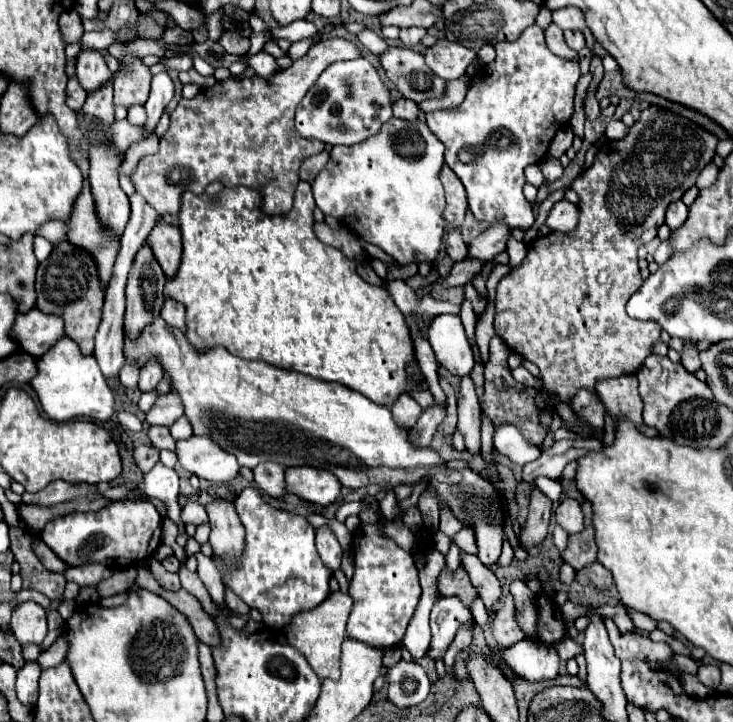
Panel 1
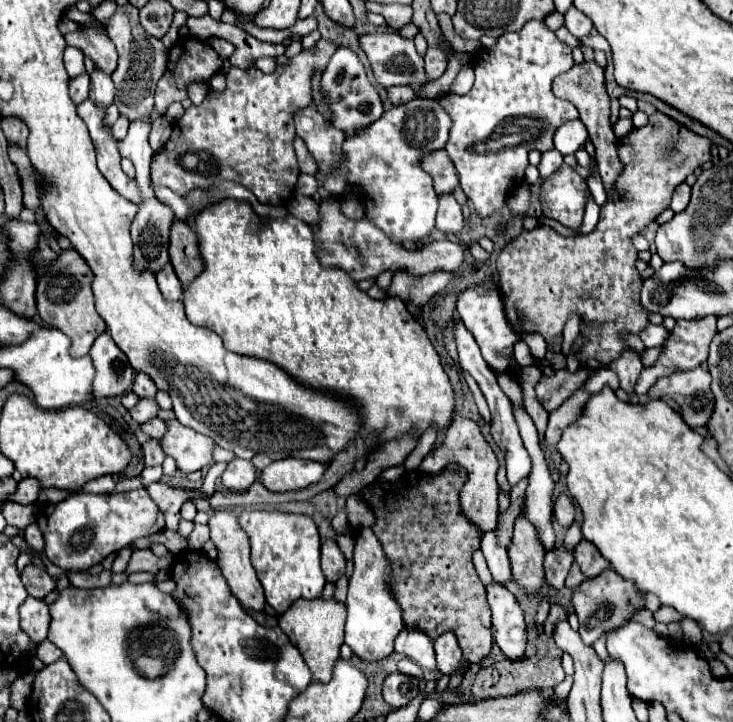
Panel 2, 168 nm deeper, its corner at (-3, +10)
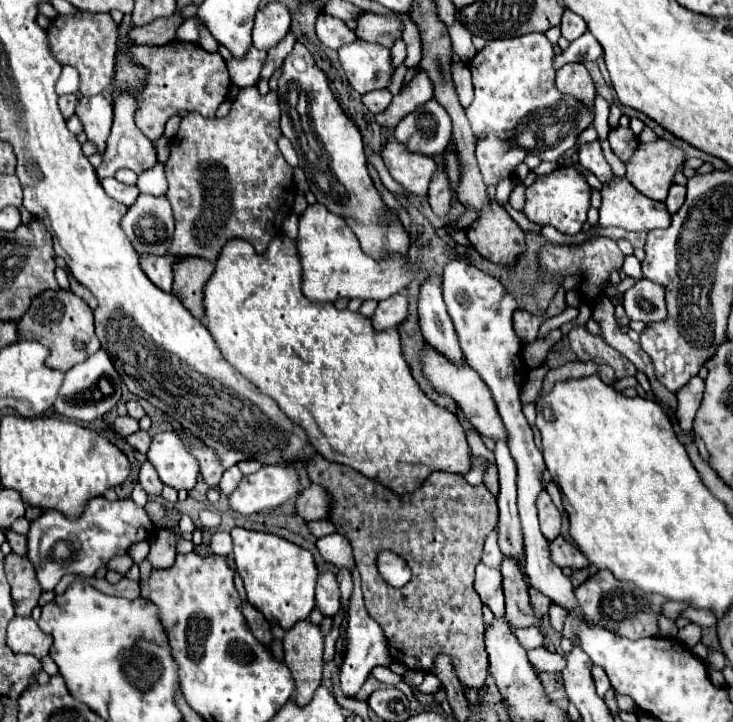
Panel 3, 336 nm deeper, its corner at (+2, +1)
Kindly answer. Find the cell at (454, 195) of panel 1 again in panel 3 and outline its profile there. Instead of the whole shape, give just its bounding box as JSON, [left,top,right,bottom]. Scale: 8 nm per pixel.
[381,137,437,195]

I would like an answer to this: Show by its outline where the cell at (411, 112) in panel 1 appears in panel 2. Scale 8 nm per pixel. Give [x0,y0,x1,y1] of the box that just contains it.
[388,86,414,106]

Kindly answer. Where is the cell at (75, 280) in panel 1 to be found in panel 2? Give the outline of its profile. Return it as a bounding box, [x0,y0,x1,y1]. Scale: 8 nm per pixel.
[36,250,104,358]

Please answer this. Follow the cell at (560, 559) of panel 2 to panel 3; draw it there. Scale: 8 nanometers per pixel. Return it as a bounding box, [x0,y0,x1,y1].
[529,587,553,617]

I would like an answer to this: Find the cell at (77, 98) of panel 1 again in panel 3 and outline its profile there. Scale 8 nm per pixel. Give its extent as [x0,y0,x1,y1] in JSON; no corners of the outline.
[59,95,77,119]

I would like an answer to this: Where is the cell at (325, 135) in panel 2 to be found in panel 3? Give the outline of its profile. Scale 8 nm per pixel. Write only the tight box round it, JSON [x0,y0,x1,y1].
[277,43,409,259]

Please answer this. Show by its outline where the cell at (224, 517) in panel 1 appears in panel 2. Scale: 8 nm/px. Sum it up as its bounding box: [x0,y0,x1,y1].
[210,510,266,610]

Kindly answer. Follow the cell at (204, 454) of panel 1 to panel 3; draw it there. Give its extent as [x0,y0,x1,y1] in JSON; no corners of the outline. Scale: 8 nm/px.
[147,431,199,489]

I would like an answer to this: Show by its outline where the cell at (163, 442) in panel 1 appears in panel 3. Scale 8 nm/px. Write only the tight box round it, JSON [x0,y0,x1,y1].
[127,431,151,453]

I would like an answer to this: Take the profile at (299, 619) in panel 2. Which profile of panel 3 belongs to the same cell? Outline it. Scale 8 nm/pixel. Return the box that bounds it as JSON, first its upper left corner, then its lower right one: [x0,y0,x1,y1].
[283,619,325,705]

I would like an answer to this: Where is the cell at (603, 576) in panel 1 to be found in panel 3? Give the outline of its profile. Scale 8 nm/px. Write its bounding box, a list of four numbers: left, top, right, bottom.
[549,535,589,571]

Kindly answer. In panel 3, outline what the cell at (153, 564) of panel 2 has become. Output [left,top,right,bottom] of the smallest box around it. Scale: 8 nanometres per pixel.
[147,529,175,569]

